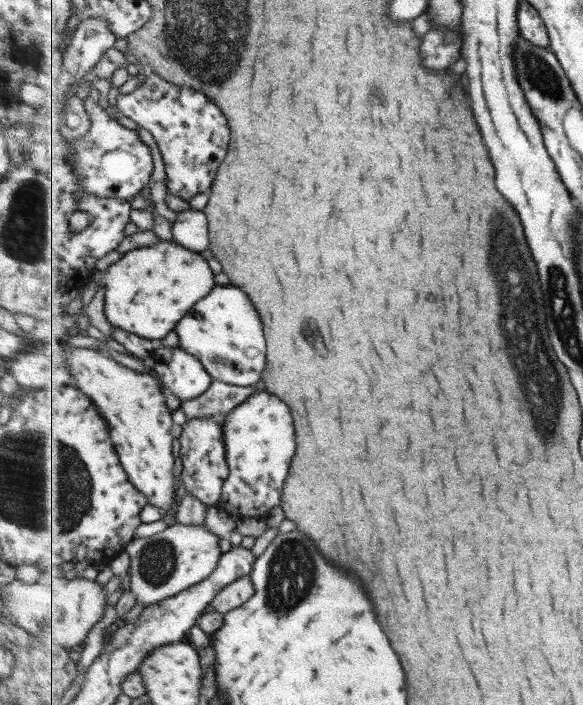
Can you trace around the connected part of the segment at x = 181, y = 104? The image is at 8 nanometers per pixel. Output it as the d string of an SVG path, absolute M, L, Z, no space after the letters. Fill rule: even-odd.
M154 72L135 91L119 95L117 107L154 136L166 166L170 194L190 201L200 192L213 190L232 136L230 122L218 102L200 90L178 86Z

